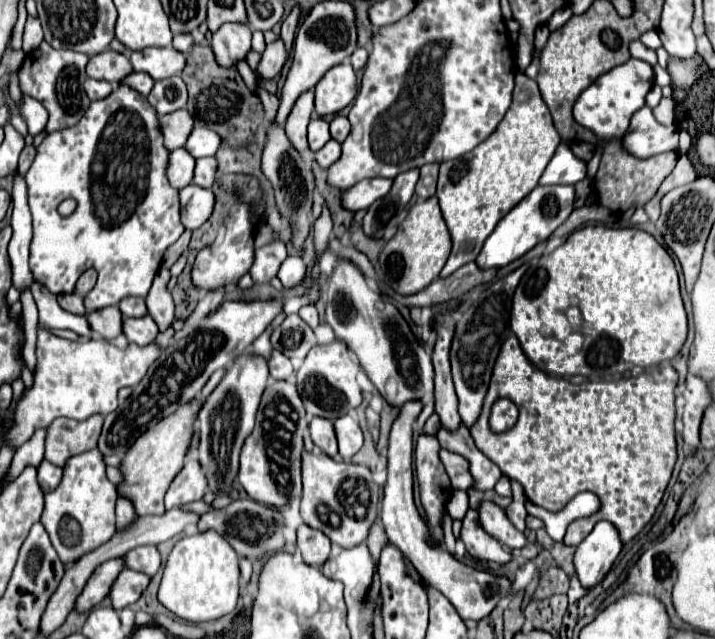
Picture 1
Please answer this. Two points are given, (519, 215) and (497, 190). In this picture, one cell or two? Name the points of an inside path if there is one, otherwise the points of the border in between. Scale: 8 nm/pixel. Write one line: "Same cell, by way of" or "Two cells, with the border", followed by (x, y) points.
Two cells, with the border (476, 261), (477, 255), (482, 251), (485, 241), (492, 234), (498, 222), (539, 185)

